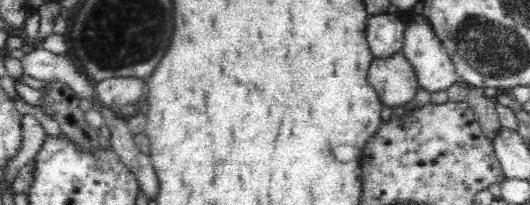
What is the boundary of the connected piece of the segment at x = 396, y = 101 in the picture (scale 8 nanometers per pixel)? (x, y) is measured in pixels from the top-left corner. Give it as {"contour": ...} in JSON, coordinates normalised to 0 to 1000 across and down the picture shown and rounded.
{"contour":[[[757,254],[738,278],[706,288],[696,327],[694,405],[721,512],[738,532],[772,507],[792,429],[777,312]]]}

